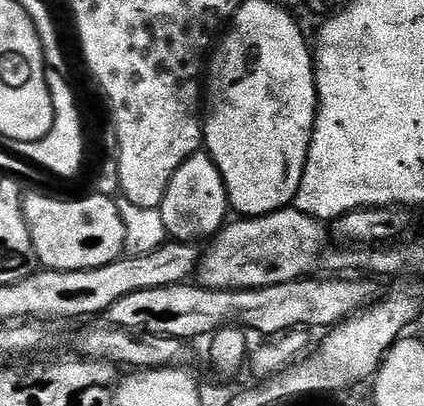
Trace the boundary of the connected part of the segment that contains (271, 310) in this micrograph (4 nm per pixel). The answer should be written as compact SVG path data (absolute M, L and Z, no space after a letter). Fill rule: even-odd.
M317 279L288 281L262 289L206 289L196 283L151 287L151 291L131 291L131 295L123 295L119 303L111 303L107 321L118 329L174 337L186 343L192 342L192 337L209 339L227 326L239 326L245 331L254 329L262 333L262 338L272 339L300 330L300 325L328 330L369 308L379 297L376 280L313 280Z

